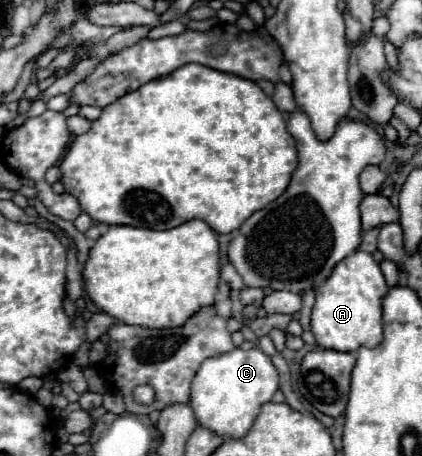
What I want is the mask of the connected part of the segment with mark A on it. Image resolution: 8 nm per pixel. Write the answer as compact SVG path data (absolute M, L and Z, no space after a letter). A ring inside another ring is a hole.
M355 251L345 257L333 275L317 287L317 301L311 315L311 331L317 345L335 351L357 351L359 347L377 347L383 335L383 297L389 287L381 273L379 263L371 253Z

